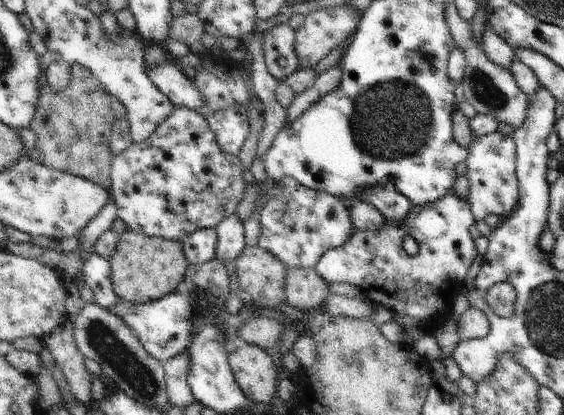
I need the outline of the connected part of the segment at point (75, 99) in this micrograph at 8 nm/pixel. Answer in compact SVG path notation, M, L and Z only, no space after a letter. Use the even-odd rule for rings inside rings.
M46 51L39 57L41 68L40 96L38 106L30 128L37 134L35 148L42 154L40 162L56 170L64 170L103 186L107 191L111 185L110 168L113 161L112 150L110 150L110 136L112 126L116 122L116 117L111 112L111 102L115 99L107 90L104 90L99 78L92 74L91 70L82 65L71 65L72 80L70 86L64 92L54 92L48 86L46 80L46 70L50 64L54 64L59 59L55 51Z

